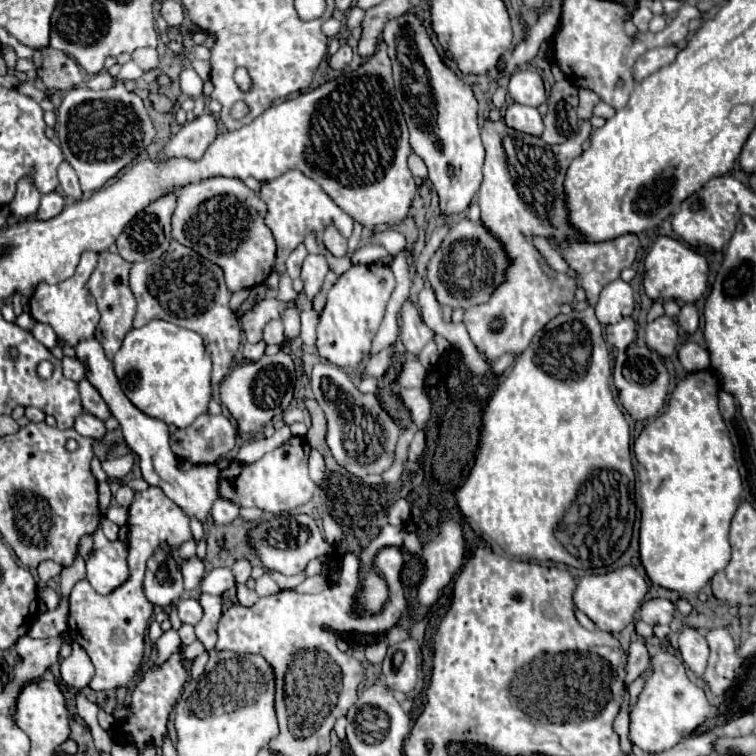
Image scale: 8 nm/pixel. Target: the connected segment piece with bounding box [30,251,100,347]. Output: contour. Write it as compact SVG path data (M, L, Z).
M86 251L80 257L80 263L74 271L72 277L68 277L66 281L58 283L58 285L46 285L46 283L38 283L34 289L34 295L30 297L30 313L36 321L50 325L58 339L66 341L68 345L76 345L80 339L92 337L94 329L98 325L100 313L98 307L94 305L94 297L90 297L90 293L86 293L86 281L90 279L90 273L96 269L98 265L98 253L94 251Z

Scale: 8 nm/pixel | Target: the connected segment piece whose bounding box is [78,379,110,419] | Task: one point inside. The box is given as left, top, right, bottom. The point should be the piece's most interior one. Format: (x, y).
(91, 401)

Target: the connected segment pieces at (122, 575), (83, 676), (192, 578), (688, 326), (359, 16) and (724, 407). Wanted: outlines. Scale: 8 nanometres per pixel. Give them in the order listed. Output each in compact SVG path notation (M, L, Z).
M102 529L94 531L94 551L86 561L86 579L100 593L108 595L118 585L130 579L130 569L126 561L126 545L122 541L110 541L104 537Z
M72 645L70 657L62 659L62 663L60 663L60 673L62 673L62 679L70 687L84 689L84 687L88 687L90 679L94 677L94 665L92 665L88 653L80 645Z
M198 555L186 559L180 569L184 575L184 589L194 589L200 585L200 581L204 577L204 561Z
M686 303L686 305L680 309L680 315L678 315L678 325L680 325L686 333L694 333L694 331L698 329L698 323L700 323L700 315L698 315L696 305Z
M352 7L350 13L348 13L348 19L346 19L346 27L348 27L350 31L354 31L356 27L360 27L362 19L364 19L364 11L362 11L360 7Z
M718 391L718 407L720 407L720 413L724 419L732 419L734 413L736 413L736 405L734 405L734 397L726 391Z

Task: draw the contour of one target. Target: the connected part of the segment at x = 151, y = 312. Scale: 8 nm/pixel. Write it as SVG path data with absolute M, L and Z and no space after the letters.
M172 241L158 261L134 263L130 269L130 289L138 301L134 327L142 327L154 319L190 329L204 339L204 347L212 357L212 385L216 387L230 371L234 355L240 347L238 317L228 307L232 293L228 291L222 269L196 251Z

